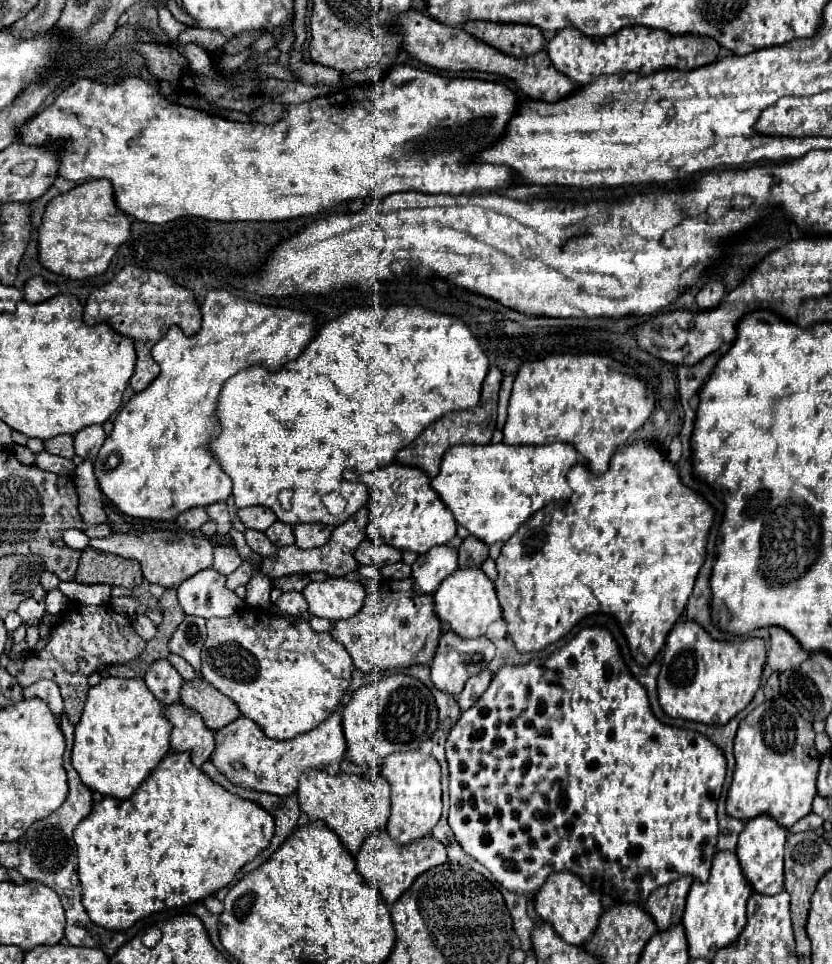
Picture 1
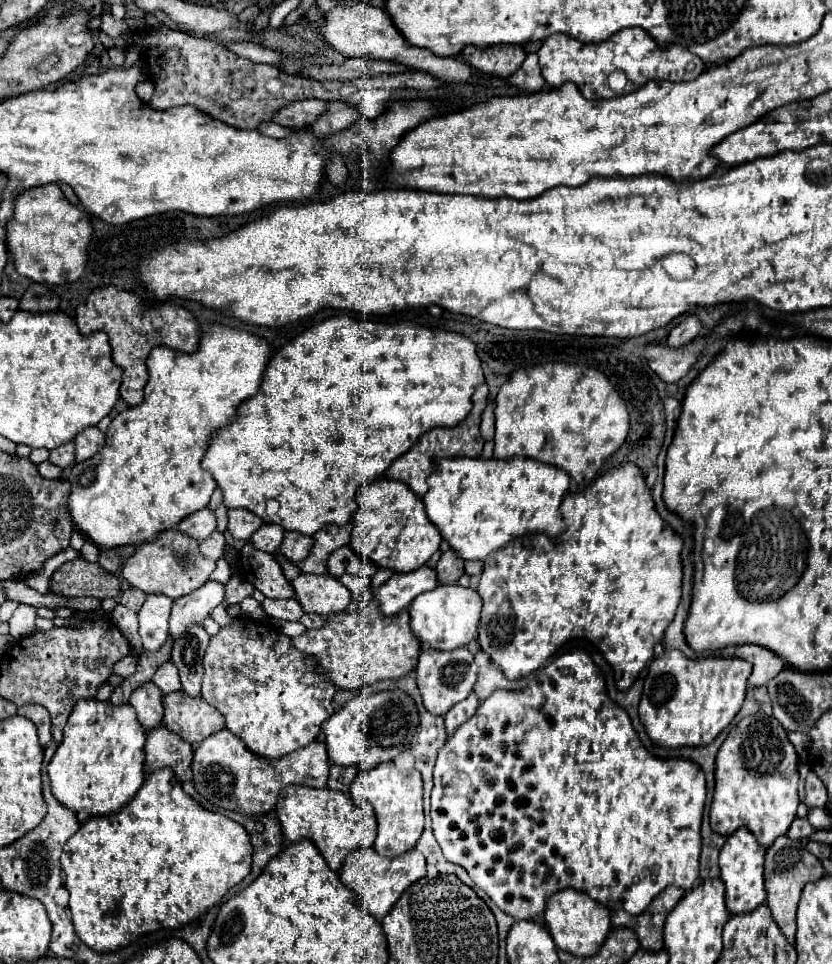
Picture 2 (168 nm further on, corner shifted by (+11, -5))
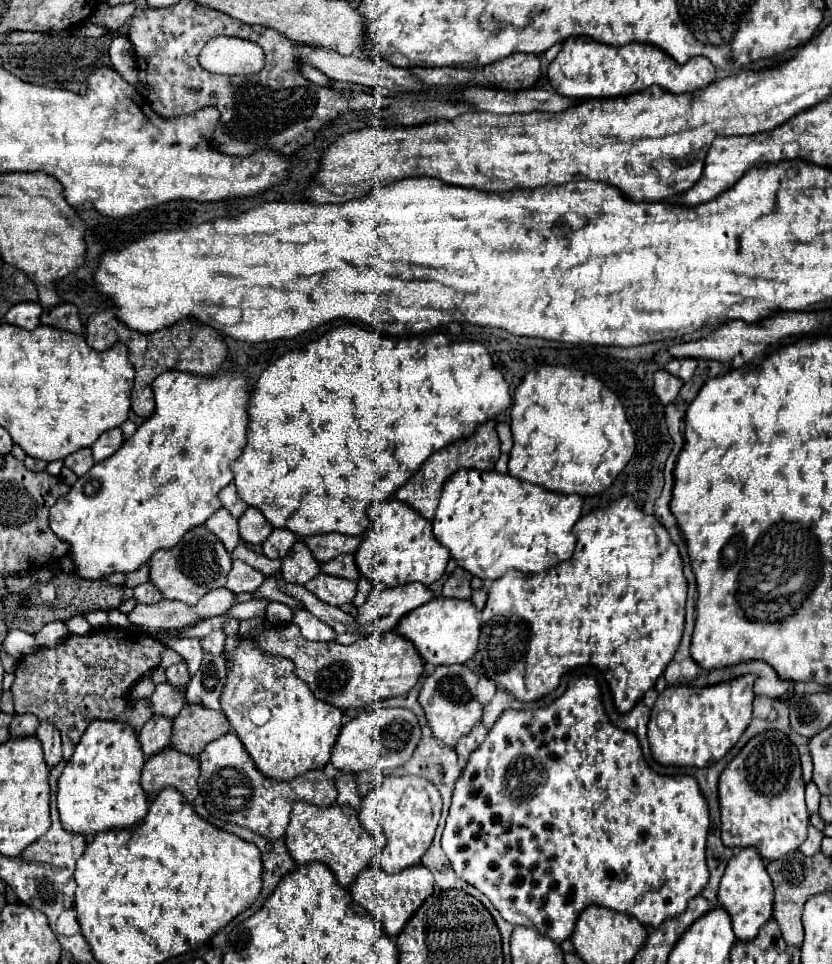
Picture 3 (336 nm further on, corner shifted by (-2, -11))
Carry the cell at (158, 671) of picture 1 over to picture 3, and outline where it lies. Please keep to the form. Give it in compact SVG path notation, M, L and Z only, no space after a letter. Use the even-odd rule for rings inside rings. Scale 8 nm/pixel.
M156 715L152 717L140 731L138 731L138 743L142 747L142 753L146 757L152 757L166 749L170 745L170 733L172 733L172 719Z

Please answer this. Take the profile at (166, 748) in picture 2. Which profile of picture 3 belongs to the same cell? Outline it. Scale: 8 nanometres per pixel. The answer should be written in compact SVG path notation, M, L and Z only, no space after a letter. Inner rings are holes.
M166 747L162 755L146 759L140 783L148 795L156 795L164 787L174 787L186 797L188 803L192 803L198 795L198 765L196 757L178 753L174 747Z

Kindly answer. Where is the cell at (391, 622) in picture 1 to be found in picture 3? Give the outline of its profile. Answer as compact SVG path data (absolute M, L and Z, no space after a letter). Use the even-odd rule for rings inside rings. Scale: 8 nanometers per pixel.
M274 623L260 635L248 639L264 653L290 659L294 663L294 671L302 681L308 683L316 699L330 703L342 711L408 693L416 685L424 667L422 657L418 655L414 645L410 645L408 639L400 637L394 631L362 637L352 645L340 645L336 641L306 641L294 623Z

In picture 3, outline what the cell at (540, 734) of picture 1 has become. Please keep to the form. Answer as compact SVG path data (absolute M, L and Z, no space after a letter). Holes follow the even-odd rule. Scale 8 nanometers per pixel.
M576 677L568 683L568 689L552 705L534 711L504 711L496 725L488 731L484 743L470 755L460 779L456 781L450 813L446 819L446 829L442 835L442 849L458 877L482 891L490 903L500 911L502 919L512 925L524 925L538 929L540 935L550 937L556 945L562 945L572 937L580 913L588 905L608 907L612 911L636 917L646 927L658 927L664 919L682 915L688 901L704 889L708 883L706 867L706 837L708 837L710 817L708 803L694 777L662 777L656 775L644 761L640 743L634 733L622 731L610 723L600 701L600 687L594 677Z

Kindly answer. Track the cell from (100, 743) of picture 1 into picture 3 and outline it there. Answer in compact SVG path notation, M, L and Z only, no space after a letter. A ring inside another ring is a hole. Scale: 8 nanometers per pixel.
M92 721L58 779L58 813L64 831L96 835L100 831L126 829L140 823L148 811L148 797L140 785L144 761L146 757L130 725Z

